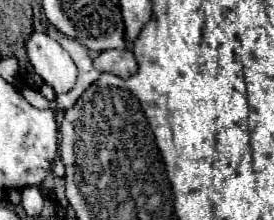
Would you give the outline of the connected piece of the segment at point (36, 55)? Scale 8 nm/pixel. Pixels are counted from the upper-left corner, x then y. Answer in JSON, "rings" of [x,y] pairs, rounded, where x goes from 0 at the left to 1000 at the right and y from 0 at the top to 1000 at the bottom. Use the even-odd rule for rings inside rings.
{"rings":[[[113,141],[91,177],[91,232],[128,332],[157,350],[157,368],[179,377],[208,432],[266,395],[281,359],[274,286],[193,168],[157,141]]]}

